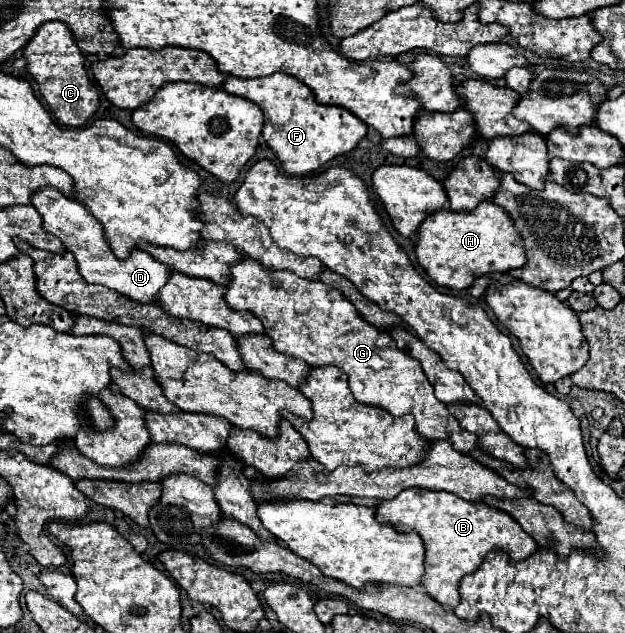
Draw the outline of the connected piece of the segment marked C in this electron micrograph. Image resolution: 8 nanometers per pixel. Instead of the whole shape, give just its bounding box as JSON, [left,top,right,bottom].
[22,21,100,127]

